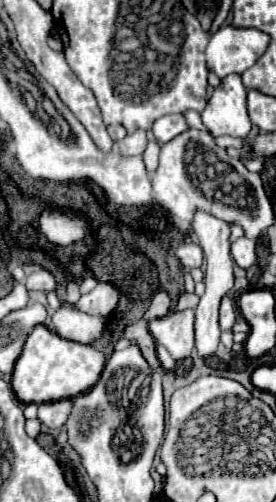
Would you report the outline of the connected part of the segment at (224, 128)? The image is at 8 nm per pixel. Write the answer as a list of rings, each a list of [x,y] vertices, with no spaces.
[[[233,73],[221,79],[219,87],[213,89],[207,107],[201,113],[203,125],[215,135],[247,137],[251,131],[251,119],[245,105],[247,91],[243,87],[241,75]]]

